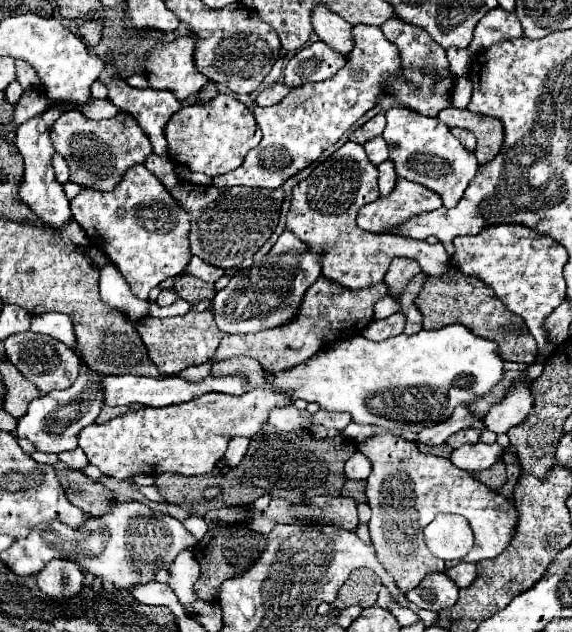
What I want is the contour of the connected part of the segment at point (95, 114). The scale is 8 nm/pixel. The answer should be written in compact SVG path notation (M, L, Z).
M93 100L93 102L89 102L89 106L73 106L73 108L81 110L87 118L93 118L93 120L113 118L113 116L121 114L121 110L117 110L117 106L111 100Z

